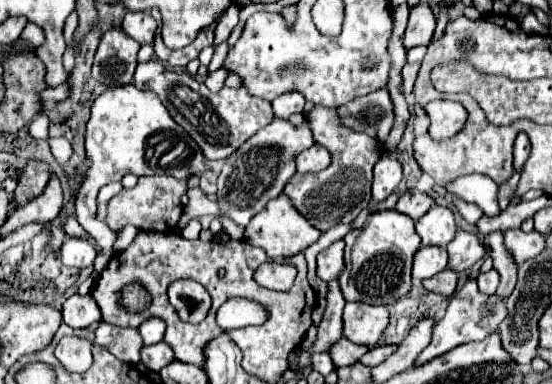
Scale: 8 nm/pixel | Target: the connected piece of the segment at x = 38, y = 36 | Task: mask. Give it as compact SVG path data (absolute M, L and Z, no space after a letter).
M26 24L26 28L22 30L22 34L20 34L20 40L26 40L26 42L30 42L34 48L38 48L42 42L44 42L44 34L42 34L42 30L38 28L38 26L34 26L34 24Z

